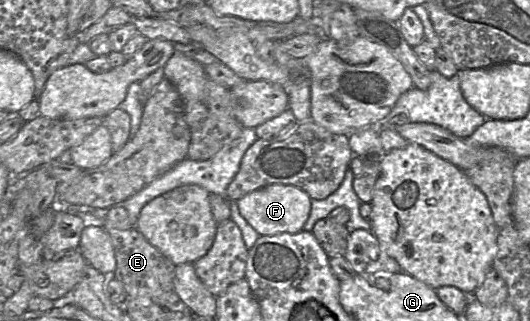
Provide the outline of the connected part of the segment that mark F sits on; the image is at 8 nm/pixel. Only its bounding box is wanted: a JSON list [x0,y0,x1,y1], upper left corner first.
[236,184,311,235]

